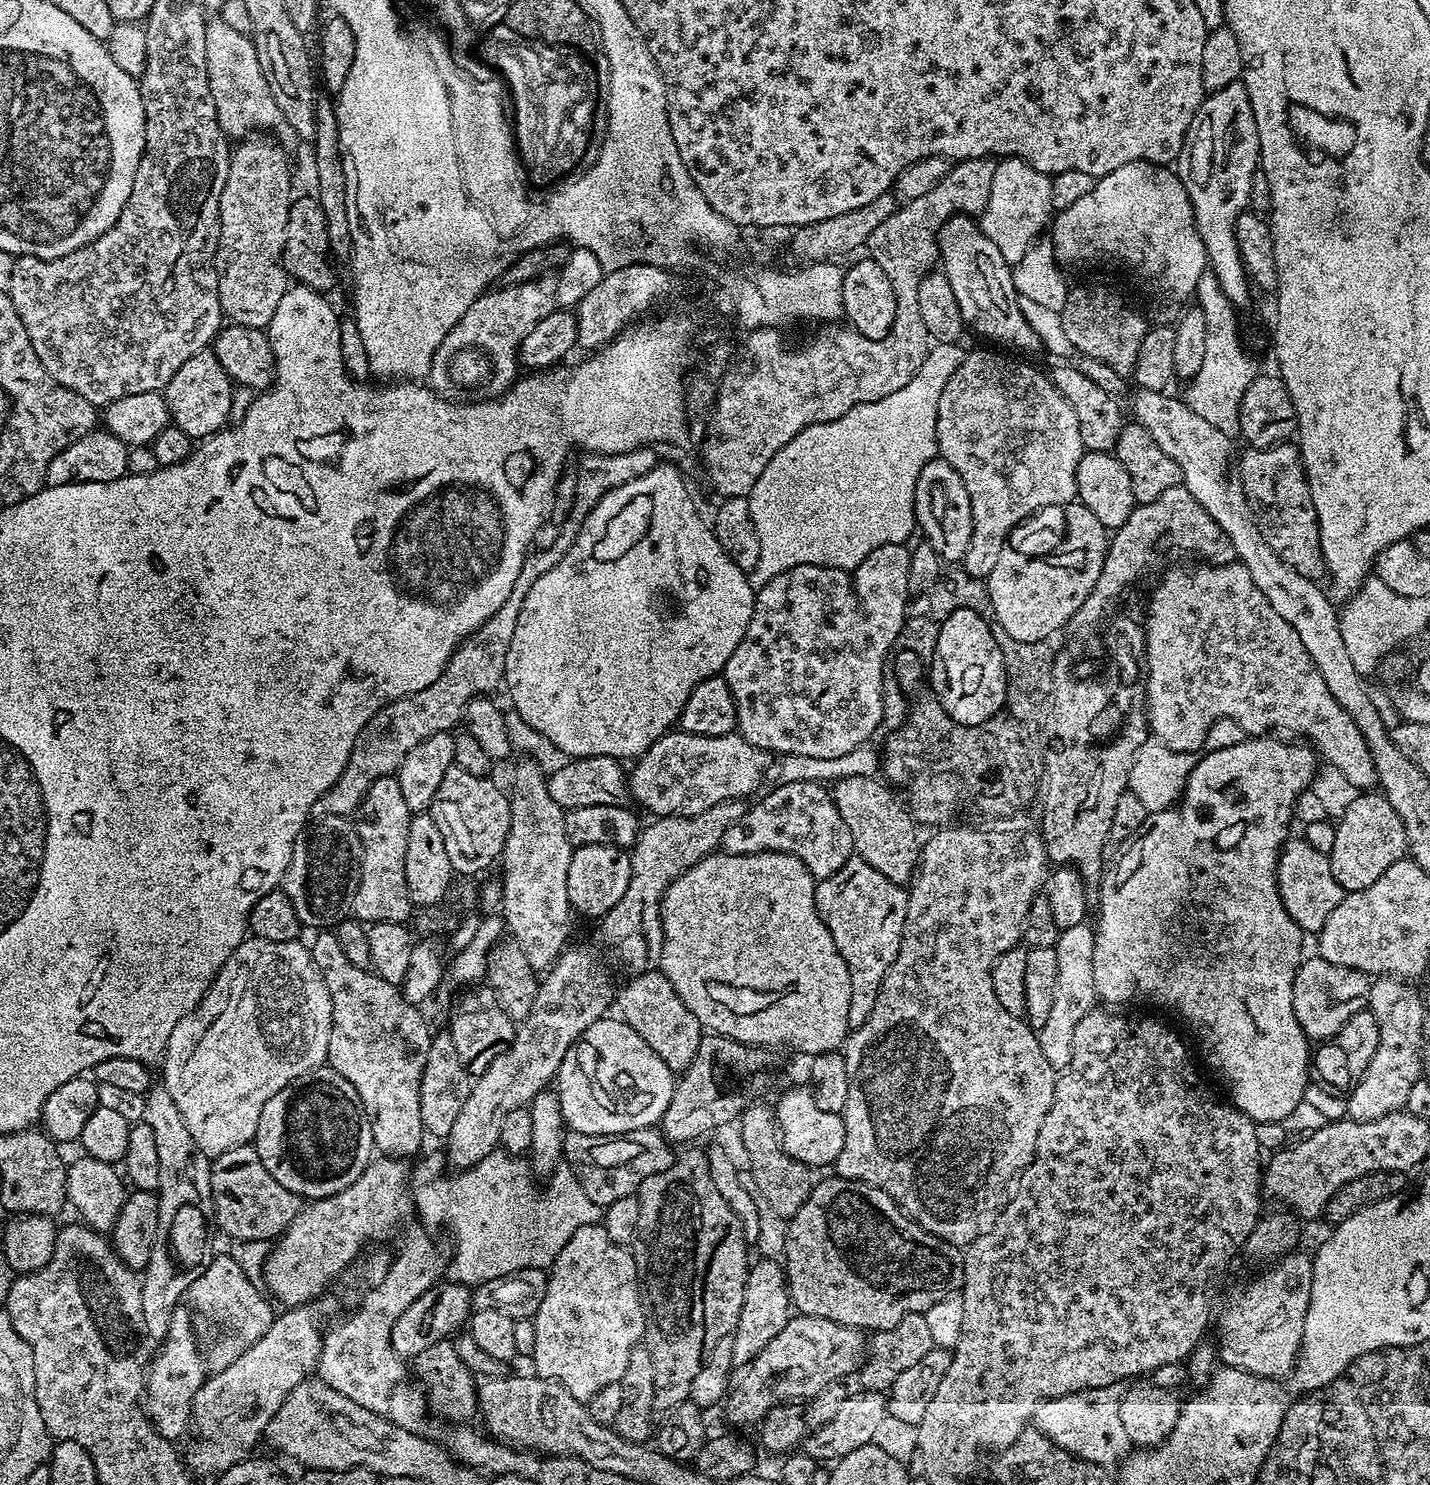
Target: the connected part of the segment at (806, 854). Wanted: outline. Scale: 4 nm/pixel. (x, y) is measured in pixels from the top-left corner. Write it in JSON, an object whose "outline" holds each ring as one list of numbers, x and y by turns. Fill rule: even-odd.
{"outline":[[790,782,776,784,773,792,768,792,756,805,745,807,742,818,730,826,726,826,726,834,722,834,720,848,730,854,758,854,759,852,788,852,796,856,808,868,808,873,817,881,832,876,854,854,850,830,846,822,842,822,842,814,832,801,832,793,823,783]]}

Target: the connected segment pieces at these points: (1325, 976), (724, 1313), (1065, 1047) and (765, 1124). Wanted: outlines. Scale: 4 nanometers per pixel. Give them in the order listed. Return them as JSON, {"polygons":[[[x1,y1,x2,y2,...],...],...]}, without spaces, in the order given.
{"polygons":[[[1305,959,1300,969,1294,974,1294,1018,1298,1018,1298,1026,1312,1042,1323,1042,1330,1039,1356,1012,1365,1011,1368,1002,1370,980,1367,975,1353,968,1335,968,1325,960]],[[735,1220,727,1227,723,1235,712,1247,707,1264,700,1264,700,1306,701,1306,701,1338,700,1349,707,1353,710,1347,710,1336,717,1340,723,1336,731,1336,736,1328,738,1314,742,1314,742,1290,746,1290,746,1278,750,1267,748,1248,750,1241,742,1234,742,1222]],[[1085,922,1078,926,1070,926,1063,929,1056,943,1056,953,1058,954,1058,986,1054,986,1054,1007,1050,1010,1050,1018,1046,1018,1046,1026,1038,1030,1042,1054,1046,1054,1046,1062,1056,1073,1063,1072,1066,1066,1070,1066,1070,1054,1074,1054,1074,1030,1078,1027,1078,1022,1086,1018,1086,1014,1091,1012,1097,1003,1098,997,1094,986,1094,942,1096,934,1091,923]],[[753,1102,740,1113,739,1124,740,1140,744,1143,744,1152,748,1155,748,1168,752,1171,751,1183,754,1188,756,1183,755,1191,759,1199,766,1201,770,1210,774,1210,774,1214,779,1216,791,1218,798,1214,798,1210,802,1210,806,1198,810,1198,812,1193,813,1169,795,1160,781,1144,775,1111,764,1104]]]}

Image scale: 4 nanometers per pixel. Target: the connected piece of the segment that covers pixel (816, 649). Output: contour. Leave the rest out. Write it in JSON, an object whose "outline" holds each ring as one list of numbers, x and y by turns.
{"outline":[[887,544,878,546,878,550,874,550,851,571,843,568,823,568,813,564,794,566,778,574,766,587,756,592,756,605,746,626,746,634,734,650,734,654,730,654,722,673,736,699,736,727,739,735,746,738,746,742,766,749,772,754,806,754,806,758,842,758,842,754,850,754,850,750,854,750,859,744,869,743,873,739,872,731,876,727,881,727,883,718,883,672,889,663,894,642,903,629,904,617,910,603,910,564,911,551,904,544]]}

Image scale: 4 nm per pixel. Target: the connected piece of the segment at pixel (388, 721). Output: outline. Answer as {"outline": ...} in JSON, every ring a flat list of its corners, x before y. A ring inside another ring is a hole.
{"outline":[[649,446,618,454,605,456,584,454,579,457,581,459,580,477,576,480,576,492,572,492,570,496,570,499,576,503,576,508,573,509,572,516,569,516,557,545,553,545,549,552,543,555,537,554,534,550,529,551,527,558,524,559,522,570,514,582,514,590,510,598,506,598,506,602,502,602,499,610,456,649,456,653,448,659,448,664,444,667,444,672,438,678,438,682,432,682,430,686,426,686,426,690,418,690,418,694,410,694,392,704,386,704,382,711,374,714,374,718,370,718,370,722,360,731,360,737,356,739,346,770,342,772,336,785,322,798,318,798,318,802,314,802,313,817,351,817,359,809,365,794,374,786,374,782,378,782,383,776,396,773,400,768,402,758,406,758,406,754,414,750,418,742,439,732,452,732,457,727,455,724,464,720,464,708,475,696,488,696,496,687,504,684,506,654,510,650,510,638,514,638,514,626,518,622,522,602,526,594,530,594,530,586,538,582,538,578,547,568,552,568,564,557,566,549,563,544,568,544,570,539,576,537,581,522,587,518,593,506,607,492,626,482,642,478,642,474,656,467,658,463,656,452,655,447]]}

